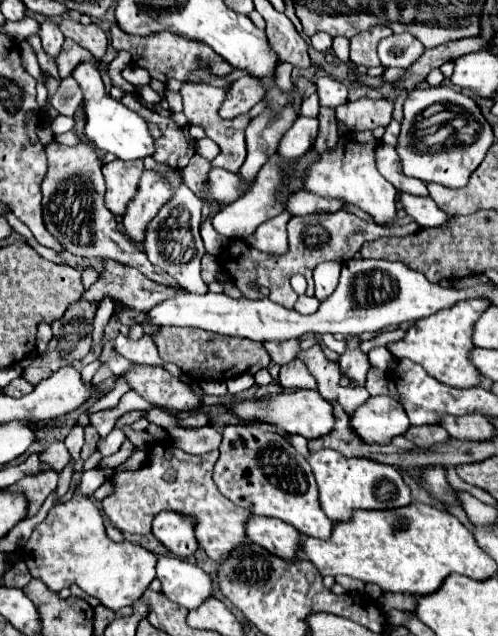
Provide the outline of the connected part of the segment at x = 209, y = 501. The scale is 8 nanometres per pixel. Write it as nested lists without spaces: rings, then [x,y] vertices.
[[[158,442],[150,448],[148,462],[140,470],[114,474],[116,490],[112,496],[102,500],[104,514],[118,530],[130,534],[148,534],[152,530],[154,516],[162,510],[174,510],[186,516],[194,516],[198,520],[196,538],[200,548],[204,548],[204,552],[212,560],[220,562],[234,548],[242,546],[242,542],[246,540],[246,522],[252,514],[220,494],[218,486],[212,480],[216,460],[218,450],[194,456],[178,448],[170,448],[168,442],[166,446],[164,442]]]

